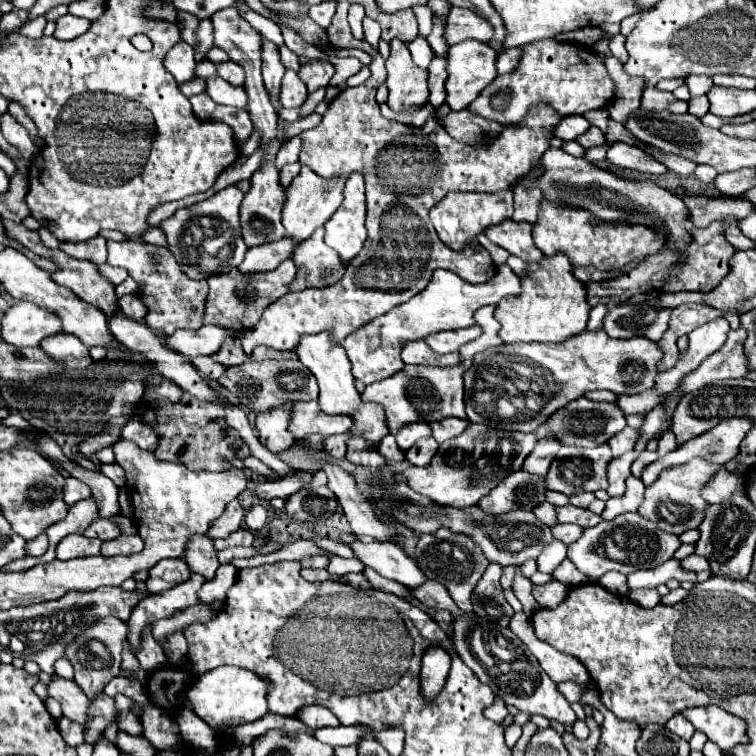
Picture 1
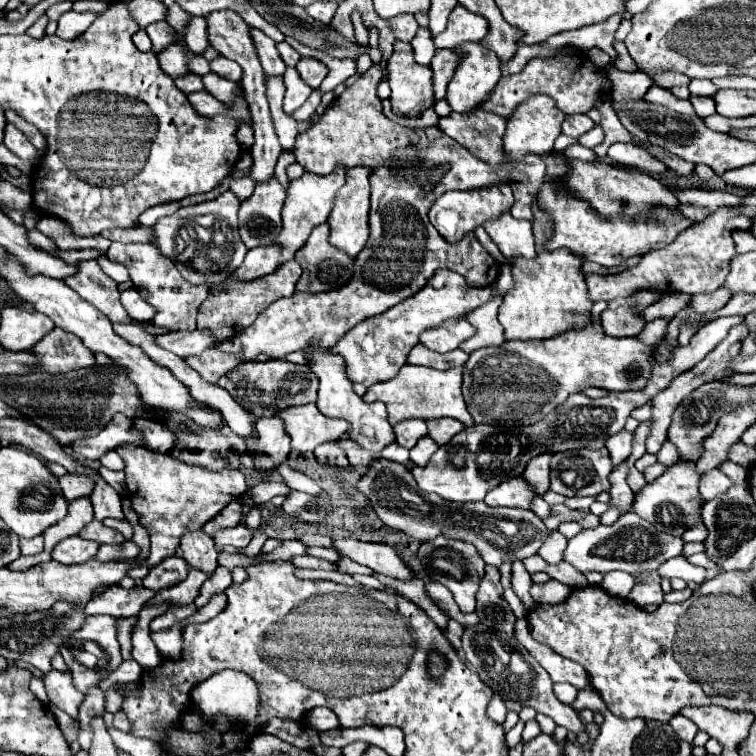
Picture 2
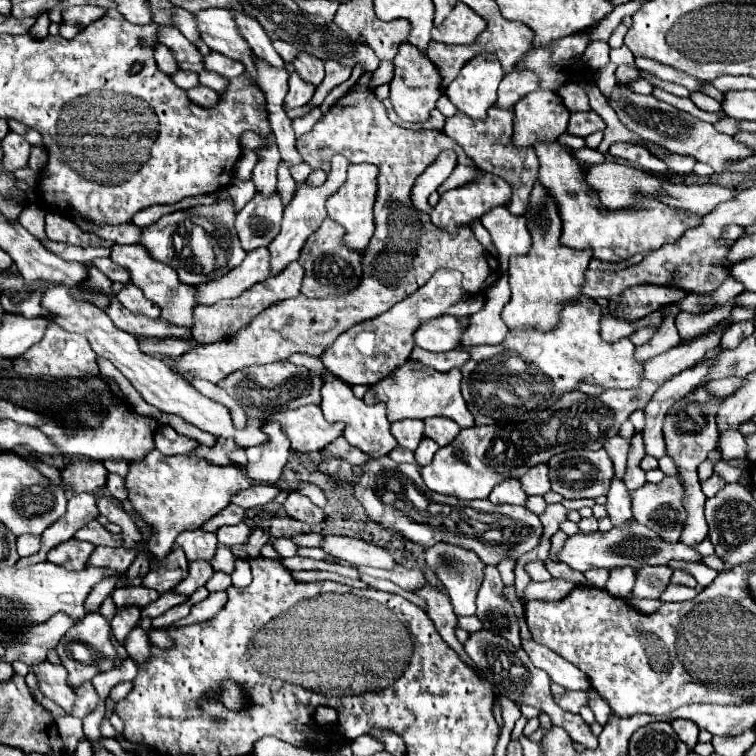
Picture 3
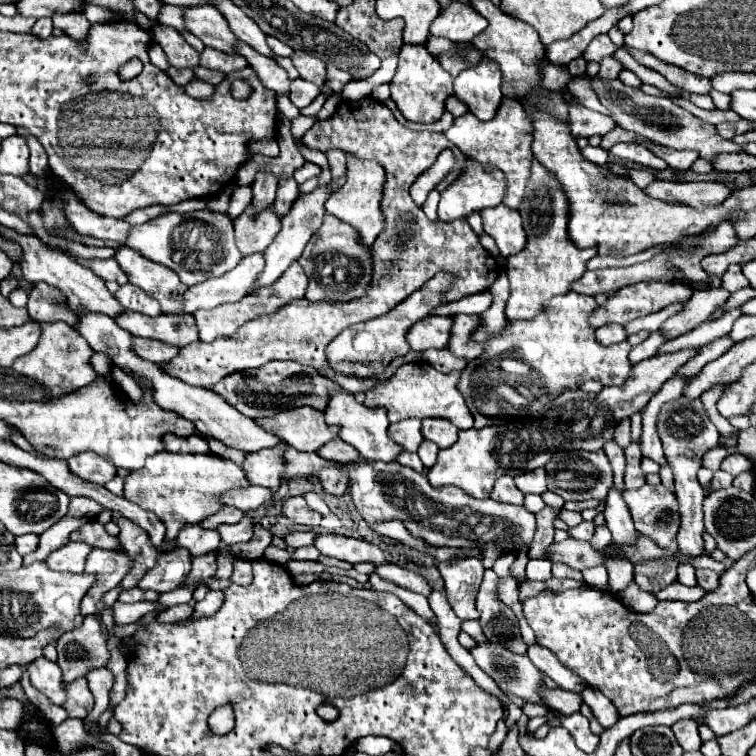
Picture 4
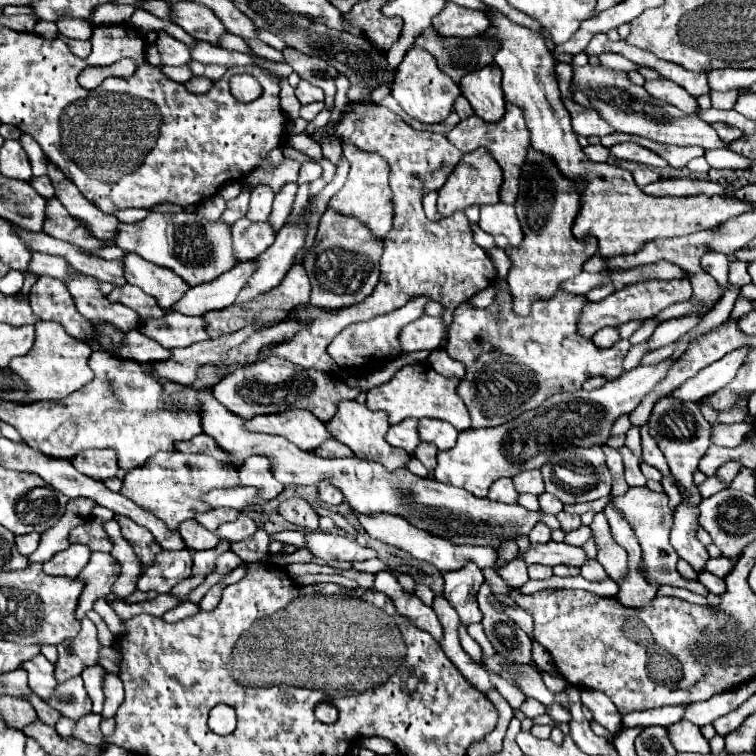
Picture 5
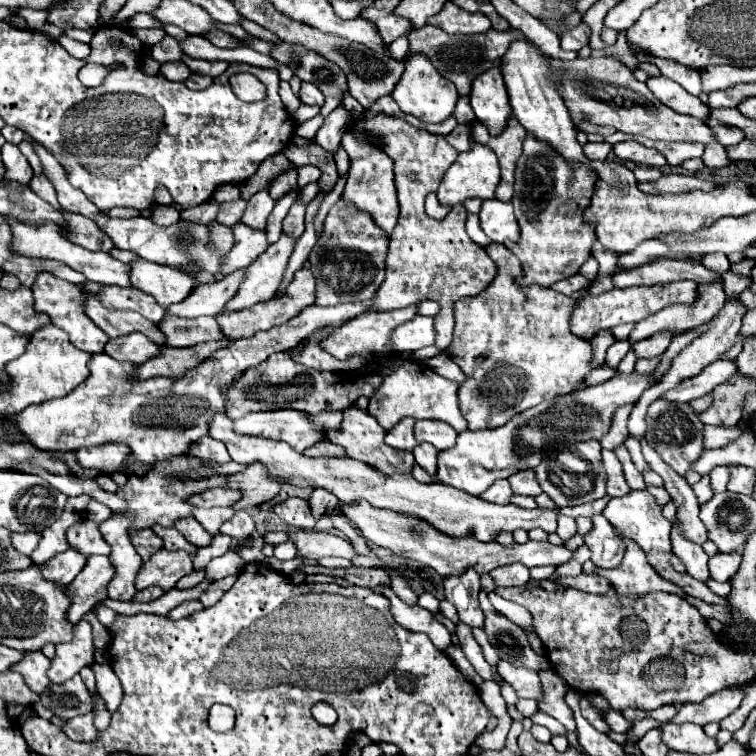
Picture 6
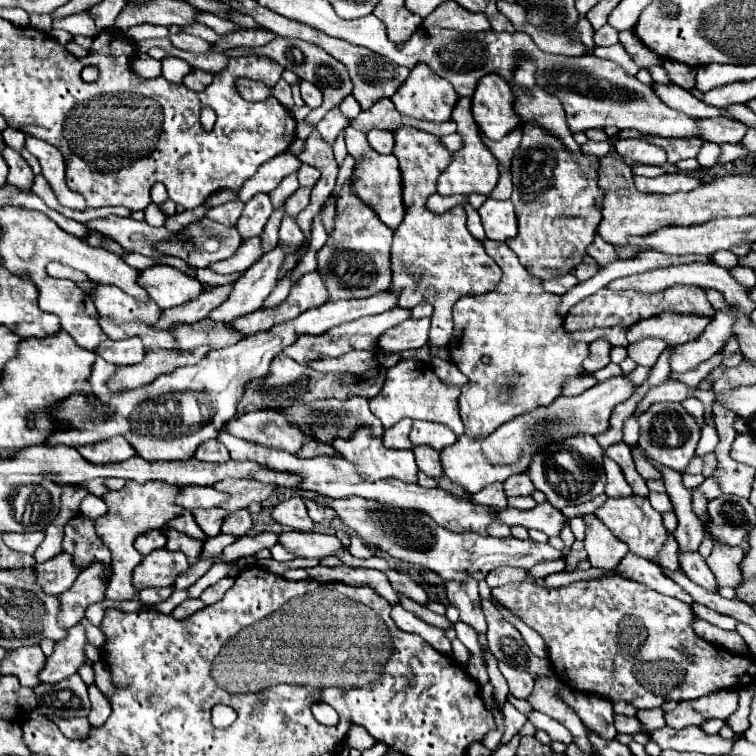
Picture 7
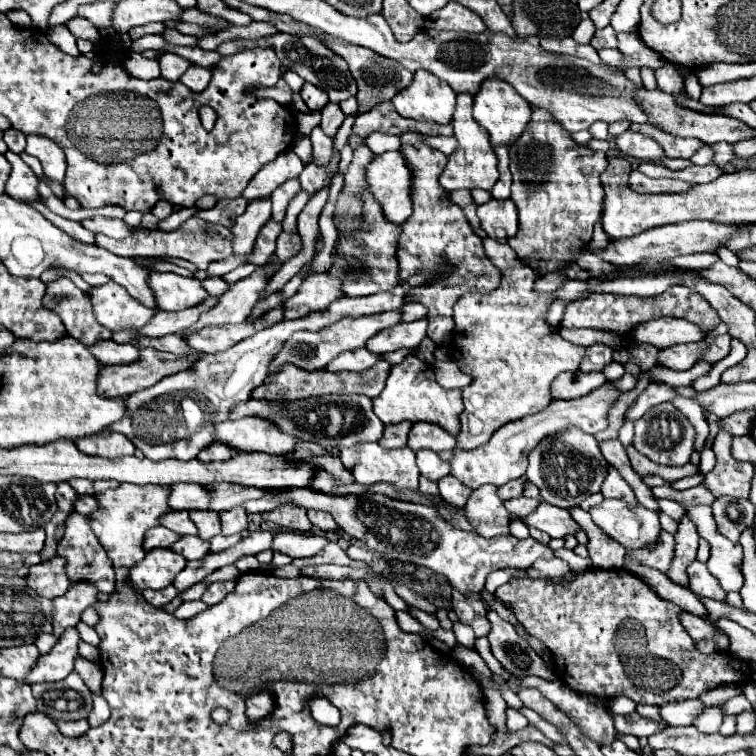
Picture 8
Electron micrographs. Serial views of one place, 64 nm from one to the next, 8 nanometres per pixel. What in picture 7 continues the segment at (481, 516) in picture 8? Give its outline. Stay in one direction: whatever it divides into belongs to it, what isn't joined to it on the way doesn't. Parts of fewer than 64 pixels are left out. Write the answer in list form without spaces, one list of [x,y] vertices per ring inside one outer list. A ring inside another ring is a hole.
[[[496,482],[486,486],[484,490],[480,490],[478,494],[470,496],[476,504],[486,504],[486,506],[498,506],[504,508],[506,506],[506,494],[504,494],[504,484]],[[497,520],[489,525],[487,531],[490,536],[497,538],[507,538],[511,536],[510,527],[501,522],[498,522]]]

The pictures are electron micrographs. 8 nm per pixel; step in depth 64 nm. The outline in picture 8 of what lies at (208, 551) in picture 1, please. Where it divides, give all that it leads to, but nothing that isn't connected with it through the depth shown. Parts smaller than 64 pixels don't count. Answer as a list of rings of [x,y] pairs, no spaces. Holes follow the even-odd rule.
[[[180,510],[180,512],[172,512],[172,514],[166,514],[162,520],[160,520],[162,526],[166,526],[168,530],[176,532],[176,534],[196,534],[196,524],[192,524],[192,520],[188,518],[188,512],[186,510]]]

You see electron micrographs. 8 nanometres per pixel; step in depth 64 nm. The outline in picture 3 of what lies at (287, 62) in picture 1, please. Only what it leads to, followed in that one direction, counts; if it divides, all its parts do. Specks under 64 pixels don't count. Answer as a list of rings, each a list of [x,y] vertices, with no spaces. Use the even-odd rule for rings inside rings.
[[[274,40],[274,48],[280,52],[280,56],[284,58],[284,62],[292,62],[292,60],[298,56],[298,50],[296,50],[290,42],[284,42],[284,40]]]

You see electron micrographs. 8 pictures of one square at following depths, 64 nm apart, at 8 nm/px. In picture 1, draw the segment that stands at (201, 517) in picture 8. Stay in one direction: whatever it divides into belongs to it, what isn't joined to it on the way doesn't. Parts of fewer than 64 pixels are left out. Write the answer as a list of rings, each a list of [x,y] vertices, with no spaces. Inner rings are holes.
[[[232,500],[232,502],[226,506],[224,514],[222,514],[216,522],[212,522],[212,530],[208,530],[208,536],[210,536],[212,540],[214,540],[214,538],[228,538],[228,536],[234,534],[236,530],[240,530],[242,520],[244,520],[244,514],[246,514],[246,510],[244,510],[236,500]]]

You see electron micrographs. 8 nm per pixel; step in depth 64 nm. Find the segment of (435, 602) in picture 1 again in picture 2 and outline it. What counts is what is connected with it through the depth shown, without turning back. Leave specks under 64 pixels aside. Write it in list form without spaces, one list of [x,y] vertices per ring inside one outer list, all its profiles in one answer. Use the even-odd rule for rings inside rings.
[[[436,580],[426,582],[426,594],[432,596],[432,598],[436,600],[438,608],[442,608],[450,618],[454,618],[456,622],[460,622],[462,626],[466,626],[466,624],[478,624],[478,622],[480,622],[478,616],[476,616],[474,612],[472,612],[472,614],[464,614],[464,612],[460,612],[460,608],[456,606],[452,594],[450,594],[442,584],[438,584]]]

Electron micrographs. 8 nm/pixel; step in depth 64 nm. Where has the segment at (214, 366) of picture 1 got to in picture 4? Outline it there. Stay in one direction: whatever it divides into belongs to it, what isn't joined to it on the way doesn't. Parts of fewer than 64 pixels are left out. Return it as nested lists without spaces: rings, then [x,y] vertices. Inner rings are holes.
[[[370,98],[342,102],[338,110],[322,120],[316,122],[304,136],[302,144],[310,150],[330,152],[342,150],[356,158],[376,160],[384,166],[386,182],[384,182],[384,196],[380,210],[384,214],[384,230],[378,234],[372,250],[372,280],[366,288],[364,296],[350,300],[350,302],[310,302],[306,298],[298,298],[288,302],[286,306],[278,308],[274,314],[260,316],[248,324],[244,324],[236,334],[226,338],[216,338],[210,344],[192,342],[180,350],[180,354],[164,364],[168,374],[180,378],[192,386],[212,388],[218,380],[228,374],[240,370],[260,368],[272,360],[294,360],[312,368],[326,368],[326,354],[324,348],[332,342],[346,326],[356,322],[366,322],[370,318],[382,316],[408,298],[414,290],[418,290],[424,282],[428,282],[436,272],[452,272],[458,274],[458,282],[452,283],[452,288],[442,298],[444,303],[458,301],[464,296],[484,292],[492,286],[498,278],[500,268],[496,260],[482,248],[478,236],[468,226],[468,222],[432,222],[426,214],[412,204],[408,194],[412,182],[418,174],[428,170],[438,154],[444,148],[452,148],[456,154],[454,170],[438,184],[438,190],[450,186],[464,170],[466,156],[444,136],[436,132],[414,132],[402,124],[398,124],[392,112],[380,104],[372,102]]]

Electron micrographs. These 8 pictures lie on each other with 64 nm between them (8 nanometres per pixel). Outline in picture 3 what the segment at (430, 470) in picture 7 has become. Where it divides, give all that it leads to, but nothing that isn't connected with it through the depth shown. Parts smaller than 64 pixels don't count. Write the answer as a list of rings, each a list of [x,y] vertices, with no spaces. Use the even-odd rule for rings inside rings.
[[[422,438],[420,444],[418,444],[418,448],[416,448],[416,452],[414,452],[416,462],[418,462],[420,466],[426,466],[426,464],[432,460],[432,456],[434,456],[436,450],[438,450],[438,444],[436,444],[436,442],[432,442],[430,438]]]

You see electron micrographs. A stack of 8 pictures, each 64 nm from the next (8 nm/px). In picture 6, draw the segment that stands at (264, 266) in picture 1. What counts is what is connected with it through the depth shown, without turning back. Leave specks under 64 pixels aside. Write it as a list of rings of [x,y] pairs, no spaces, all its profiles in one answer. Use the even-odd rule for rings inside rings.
[[[242,268],[222,276],[214,284],[198,284],[182,302],[172,304],[168,308],[168,314],[184,316],[184,318],[216,316],[236,296],[236,290],[244,280],[244,276],[246,276],[246,270]]]

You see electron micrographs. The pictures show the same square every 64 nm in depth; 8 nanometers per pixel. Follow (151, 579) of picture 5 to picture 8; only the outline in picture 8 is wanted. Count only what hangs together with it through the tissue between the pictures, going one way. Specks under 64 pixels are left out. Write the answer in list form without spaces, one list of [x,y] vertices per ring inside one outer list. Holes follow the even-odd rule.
[[[154,548],[146,552],[144,560],[140,560],[130,570],[132,588],[142,592],[146,588],[162,590],[174,582],[180,570],[186,568],[186,558],[172,552],[170,548]]]

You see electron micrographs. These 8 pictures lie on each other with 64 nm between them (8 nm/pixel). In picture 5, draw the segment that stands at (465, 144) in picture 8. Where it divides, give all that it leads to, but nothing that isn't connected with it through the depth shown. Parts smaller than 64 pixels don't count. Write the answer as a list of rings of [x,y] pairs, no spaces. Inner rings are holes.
[[[458,96],[456,100],[454,100],[454,106],[452,106],[452,110],[464,120],[466,116],[472,116],[472,108],[468,106],[468,100],[464,98],[464,96]],[[476,150],[464,154],[458,162],[456,170],[450,174],[448,182],[438,190],[438,212],[446,218],[454,212],[466,210],[472,204],[498,204],[500,202],[500,186],[502,186],[502,170],[500,166],[486,154],[486,150]]]

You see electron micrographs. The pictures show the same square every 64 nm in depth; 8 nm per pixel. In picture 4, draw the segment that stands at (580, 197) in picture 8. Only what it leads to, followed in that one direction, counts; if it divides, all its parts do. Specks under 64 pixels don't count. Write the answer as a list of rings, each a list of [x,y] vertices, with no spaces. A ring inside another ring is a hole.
[[[534,160],[532,178],[528,180],[524,202],[520,204],[520,214],[524,218],[524,230],[528,234],[528,244],[520,254],[508,258],[508,278],[510,278],[510,300],[506,304],[508,320],[530,320],[546,312],[544,302],[554,296],[570,292],[570,284],[580,280],[586,272],[586,262],[596,256],[596,250],[580,250],[568,242],[568,202],[560,194],[556,180]]]

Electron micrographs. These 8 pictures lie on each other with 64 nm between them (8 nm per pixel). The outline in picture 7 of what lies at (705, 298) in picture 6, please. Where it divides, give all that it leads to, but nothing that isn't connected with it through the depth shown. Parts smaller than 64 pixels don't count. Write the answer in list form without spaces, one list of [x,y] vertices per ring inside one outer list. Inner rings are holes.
[[[662,312],[654,318],[646,318],[628,330],[628,342],[638,342],[648,336],[664,338],[668,344],[682,344],[694,340],[708,326],[706,316],[682,316],[674,312]]]

